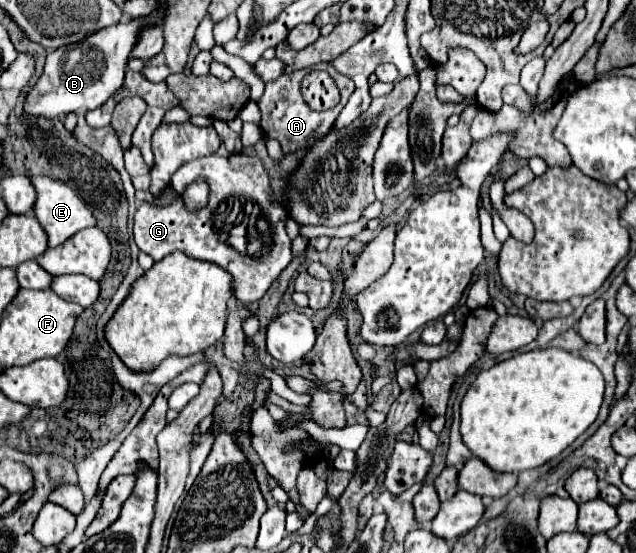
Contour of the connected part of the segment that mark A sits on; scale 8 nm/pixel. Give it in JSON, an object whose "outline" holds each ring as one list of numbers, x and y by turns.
{"outline":[[322,63,322,65,318,65,318,69,334,75,334,81,336,81,336,85,338,85,338,89,342,93,342,101,340,101,340,105,334,107,334,111,314,111,314,109,310,109,306,105,306,101,302,99,302,93,300,93,300,83,302,83,306,71,286,73,282,77,278,77,276,81,266,83,264,95,258,99,258,107,262,111,262,131,264,131,266,137,276,139,282,145,284,153,294,153,298,149,310,149,320,137,324,137,332,129,340,109,346,105,348,97,354,91,354,83,348,77,340,75,330,63]]}

